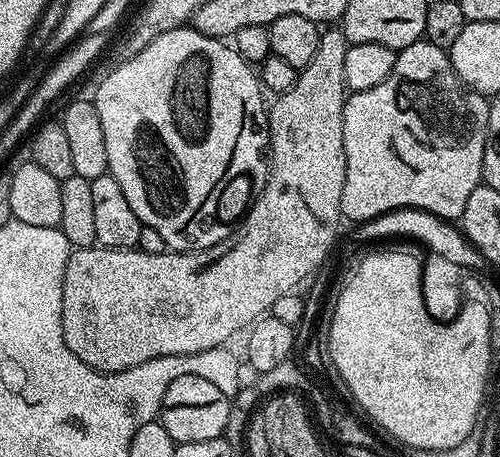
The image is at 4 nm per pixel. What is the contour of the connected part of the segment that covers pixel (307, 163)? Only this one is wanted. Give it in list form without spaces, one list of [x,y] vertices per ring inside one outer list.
[[[326,29],[322,31],[320,45],[316,45],[316,57],[307,67],[301,68],[298,80],[282,95],[277,96],[268,111],[270,121],[270,177],[266,180],[261,191],[251,202],[250,208],[235,226],[233,232],[224,241],[212,245],[206,251],[172,251],[167,249],[163,255],[144,253],[137,249],[123,249],[121,247],[80,247],[71,250],[68,265],[64,269],[62,282],[62,324],[64,325],[64,341],[84,365],[97,371],[113,373],[127,371],[136,365],[144,365],[144,361],[152,361],[156,357],[172,357],[173,355],[187,355],[200,353],[213,347],[229,344],[230,338],[238,330],[249,328],[257,319],[263,318],[276,305],[279,297],[295,292],[295,284],[309,274],[315,274],[317,267],[330,255],[334,242],[338,239],[338,223],[343,222],[340,209],[340,193],[344,193],[344,177],[346,176],[346,158],[344,157],[344,105],[346,104],[347,89],[344,81],[344,53],[347,49],[346,38],[340,29]]]

